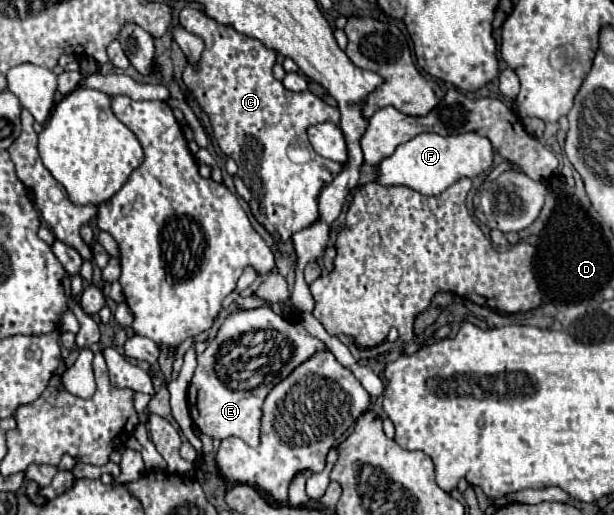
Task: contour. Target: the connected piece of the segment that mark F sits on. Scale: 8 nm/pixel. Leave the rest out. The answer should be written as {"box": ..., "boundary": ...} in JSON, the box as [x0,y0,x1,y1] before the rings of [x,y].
{"box":[375,133,493,195],"boundary":[[[421,133],[401,143],[389,157],[377,165],[375,181],[379,185],[405,185],[423,195],[439,195],[461,177],[475,177],[487,171],[493,163],[493,147],[487,139],[475,133],[441,137],[435,133]]]}

